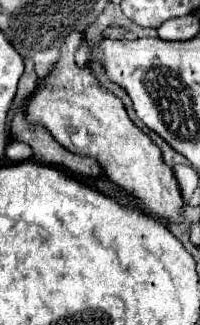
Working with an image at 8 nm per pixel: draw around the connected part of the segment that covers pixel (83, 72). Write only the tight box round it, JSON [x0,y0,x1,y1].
[27,31,183,221]

